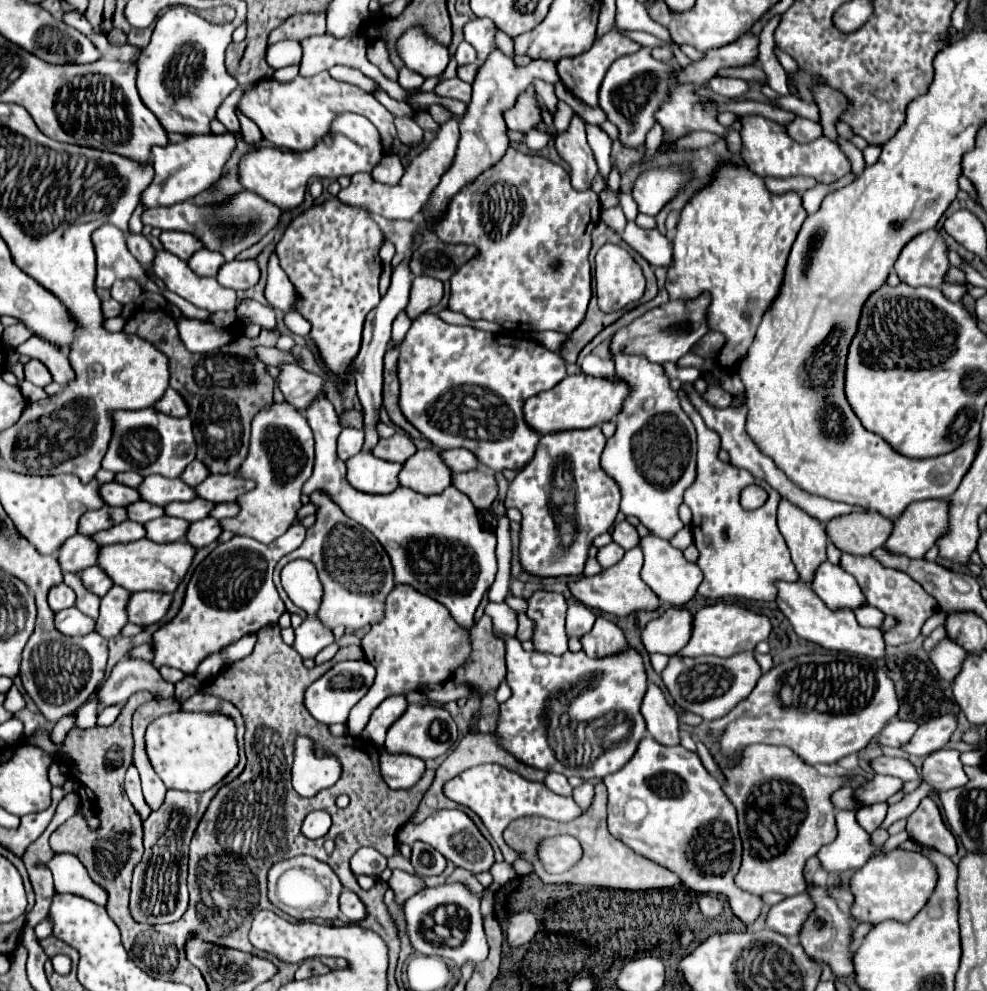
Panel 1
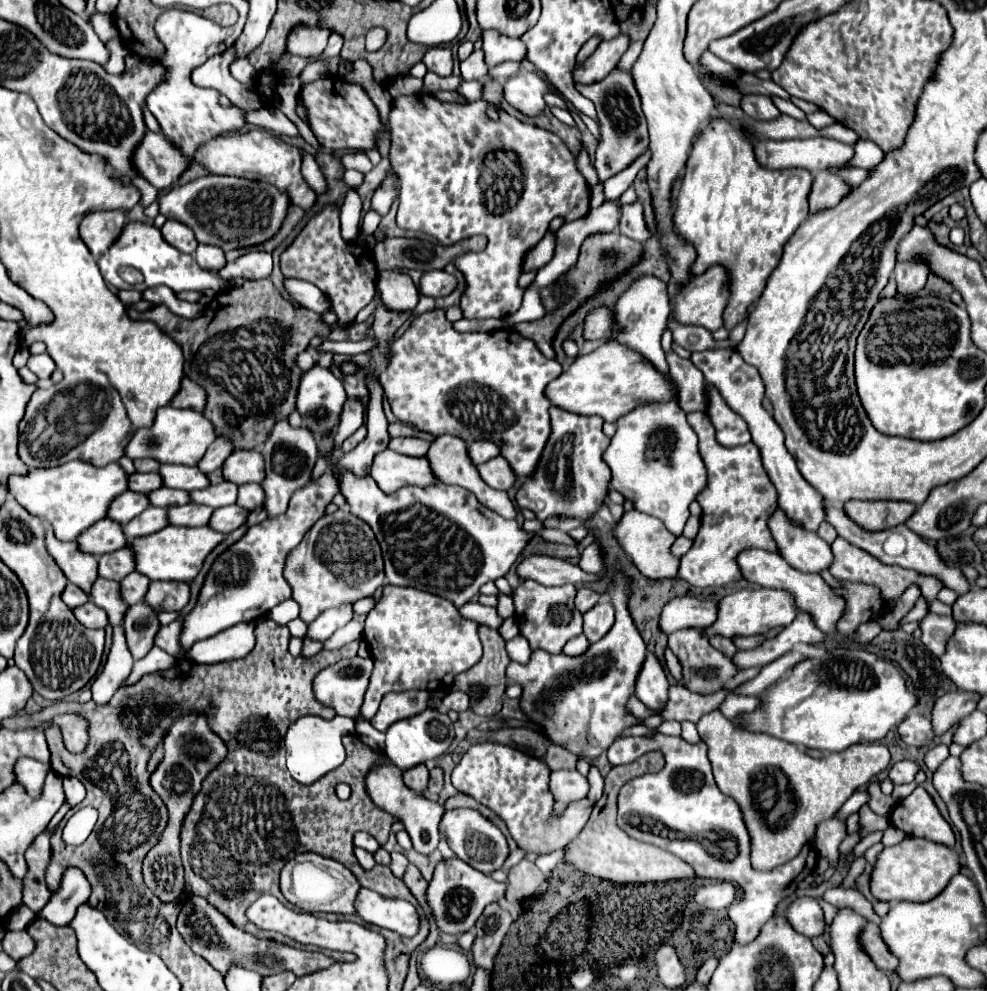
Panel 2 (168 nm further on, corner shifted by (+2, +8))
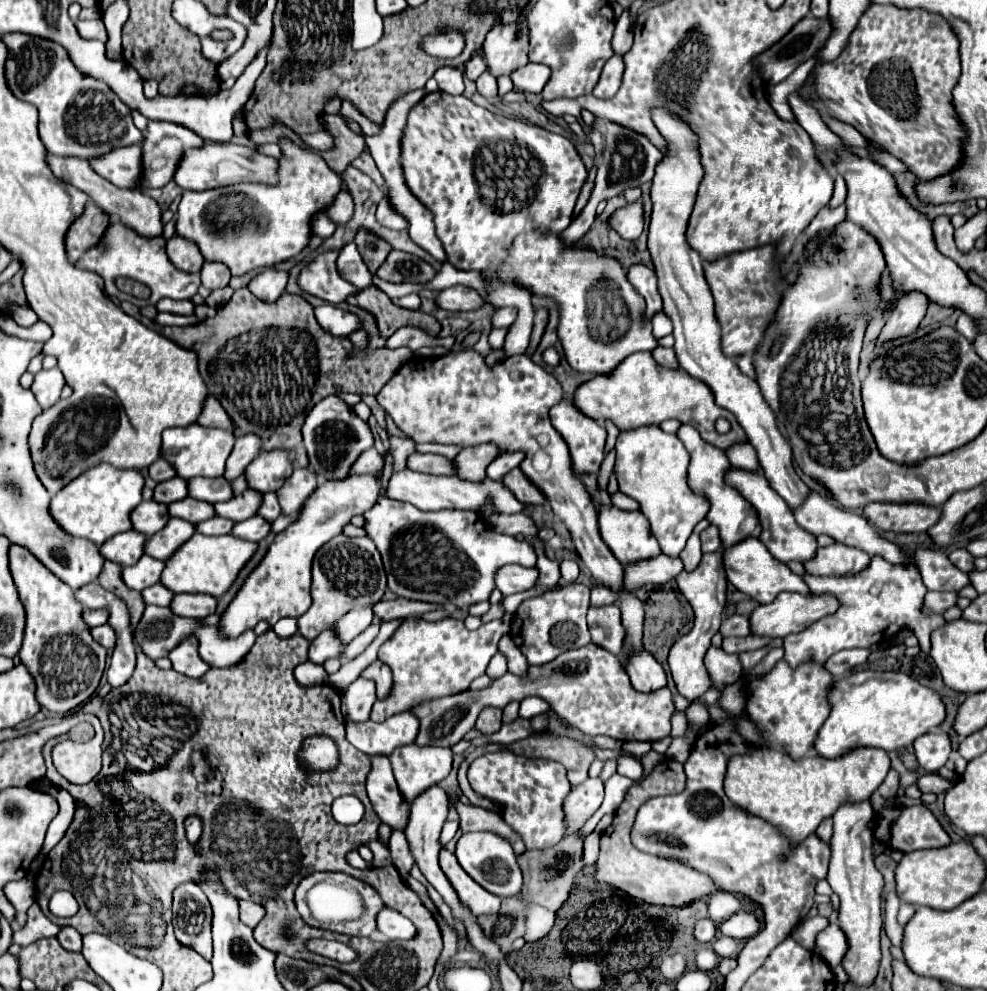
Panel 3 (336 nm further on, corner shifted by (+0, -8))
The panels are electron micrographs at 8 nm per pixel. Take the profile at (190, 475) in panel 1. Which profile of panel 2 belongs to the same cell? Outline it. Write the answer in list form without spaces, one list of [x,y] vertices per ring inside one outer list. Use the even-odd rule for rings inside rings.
[[[214,440],[214,444],[208,446],[206,454],[202,456],[202,460],[198,462],[198,468],[200,472],[204,474],[210,474],[214,470],[220,468],[220,464],[232,454],[232,444],[228,444],[228,440]]]

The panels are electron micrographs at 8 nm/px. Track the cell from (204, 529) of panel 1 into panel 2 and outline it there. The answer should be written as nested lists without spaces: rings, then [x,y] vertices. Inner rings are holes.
[[[236,504],[224,506],[224,508],[218,508],[218,510],[212,512],[208,526],[212,526],[212,530],[216,530],[216,532],[228,534],[228,532],[240,528],[244,524],[246,516],[248,516],[248,510],[244,510]]]

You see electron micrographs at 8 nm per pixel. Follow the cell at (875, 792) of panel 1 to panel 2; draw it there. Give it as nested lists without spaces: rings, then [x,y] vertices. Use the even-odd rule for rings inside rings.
[[[902,760],[902,762],[896,762],[890,772],[888,772],[888,778],[892,780],[892,784],[906,784],[906,782],[912,782],[916,772],[918,772],[918,764],[912,762],[912,760]]]

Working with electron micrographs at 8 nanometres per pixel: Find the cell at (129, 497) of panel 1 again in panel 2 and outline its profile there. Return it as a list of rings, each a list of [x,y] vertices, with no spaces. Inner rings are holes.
[[[132,474],[128,476],[128,490],[148,494],[156,488],[160,488],[160,476],[158,474]]]

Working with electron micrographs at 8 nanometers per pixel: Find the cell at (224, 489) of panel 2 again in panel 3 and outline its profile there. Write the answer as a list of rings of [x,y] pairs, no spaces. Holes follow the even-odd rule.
[[[248,488],[242,494],[234,496],[234,500],[214,504],[214,508],[216,508],[218,516],[226,516],[234,522],[242,522],[242,520],[254,516],[258,512],[260,504],[262,504],[262,492]]]

